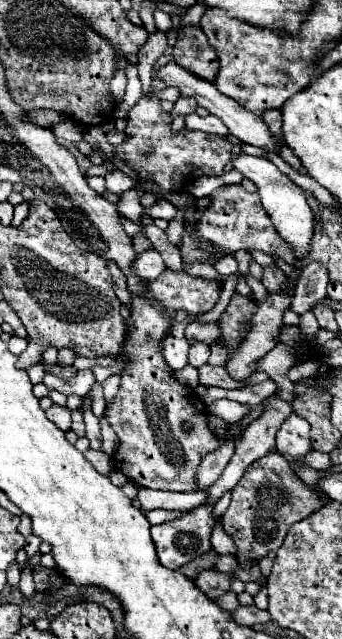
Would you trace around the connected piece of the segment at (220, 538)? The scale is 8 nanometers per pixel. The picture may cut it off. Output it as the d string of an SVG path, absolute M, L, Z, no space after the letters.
M217 521L217 525L215 525L215 531L213 531L213 549L217 551L217 553L221 553L221 555L233 555L235 557L235 553L237 553L237 547L227 539L227 535L223 535L223 527L221 527L221 523Z

